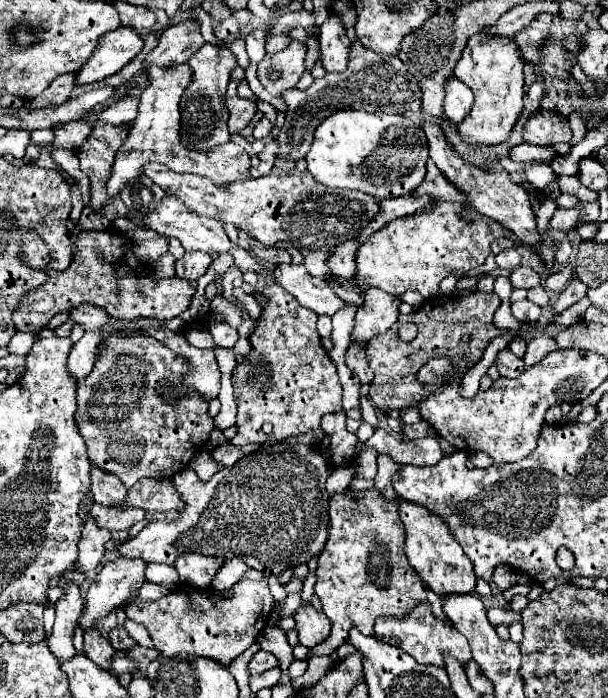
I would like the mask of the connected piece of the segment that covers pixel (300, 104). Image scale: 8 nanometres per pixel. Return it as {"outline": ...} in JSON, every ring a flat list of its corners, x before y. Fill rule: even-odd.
{"outline":[[359,40,351,44,349,66,345,72,331,72,323,78,315,80,307,90,289,88,283,92,283,100,287,104,285,124,277,136,279,154,277,158,297,162,305,158,311,148,315,128,333,112,343,108,355,108,365,112,389,112,389,114,405,114,421,110,421,90,417,90,417,82,407,78,407,70,403,62,395,56,377,54,365,48]]}

